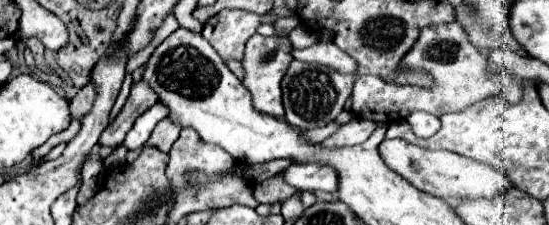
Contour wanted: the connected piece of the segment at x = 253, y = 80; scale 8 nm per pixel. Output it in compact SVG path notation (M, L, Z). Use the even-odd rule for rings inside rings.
M255 34L249 38L247 46L245 46L245 56L243 56L243 86L251 92L253 98L253 108L257 112L269 114L273 118L281 118L283 120L283 106L281 106L281 88L279 82L285 76L285 70L289 66L289 62L293 60L291 56L291 42L289 38L279 38L279 36L261 36Z

